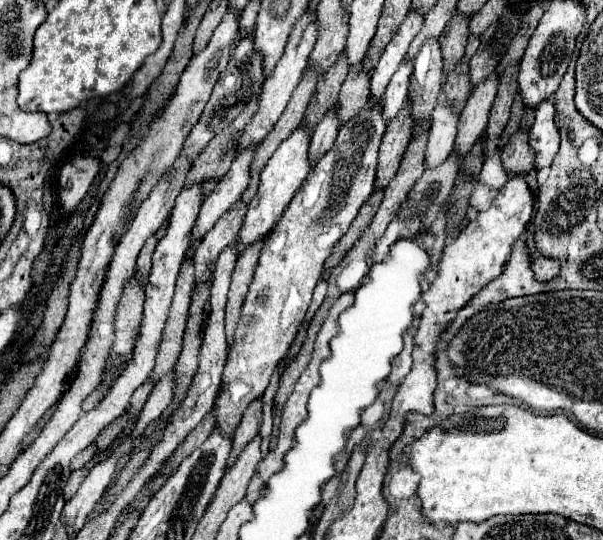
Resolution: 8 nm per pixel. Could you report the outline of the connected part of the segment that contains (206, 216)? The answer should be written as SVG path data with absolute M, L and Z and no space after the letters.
M248 149L246 153L242 153L232 163L228 175L204 199L198 219L190 233L190 247L194 247L194 243L202 241L202 237L216 225L216 221L240 199L242 191L248 187L248 181L250 181L250 161L252 161L254 153L256 153L256 149Z

